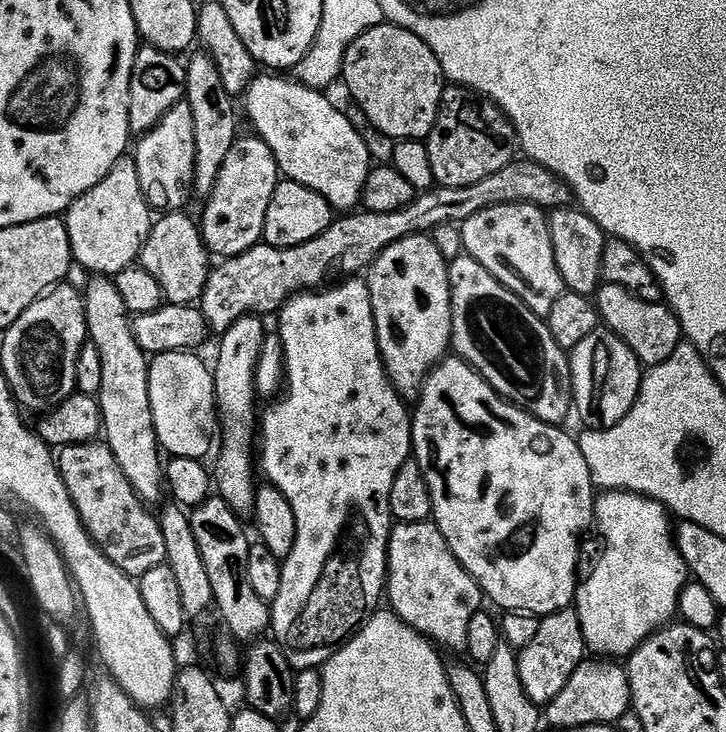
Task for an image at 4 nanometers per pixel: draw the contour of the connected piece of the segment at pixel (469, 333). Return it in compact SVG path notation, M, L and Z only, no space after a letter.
M462 255L448 265L448 277L452 287L452 343L455 355L465 360L479 376L486 378L490 386L510 404L523 408L542 422L563 425L564 419L574 412L572 395L572 365L565 349L554 342L545 317L534 314L518 294L514 294L490 270L482 266L473 256Z

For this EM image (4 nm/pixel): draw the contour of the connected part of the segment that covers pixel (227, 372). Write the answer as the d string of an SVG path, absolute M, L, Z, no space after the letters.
M259 315L244 316L230 330L226 330L219 337L220 353L214 363L214 375L216 378L216 406L218 409L218 452L220 457L214 464L214 488L219 499L224 500L237 514L251 513L256 506L257 481L252 481L252 468L254 472L254 445L258 440L258 408L256 412L256 371L258 370L258 354L262 354L262 342L266 335L266 329Z

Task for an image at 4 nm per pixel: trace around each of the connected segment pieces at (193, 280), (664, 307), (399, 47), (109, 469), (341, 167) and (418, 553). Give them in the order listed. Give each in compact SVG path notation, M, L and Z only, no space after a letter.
M187 211L163 213L153 223L150 234L140 252L139 267L154 274L158 286L162 286L165 301L170 304L195 305L206 290L210 271L210 253L200 234L200 225L187 216Z
M601 283L594 293L594 303L603 327L613 332L639 358L641 365L651 366L666 362L670 354L682 343L682 333L678 318L667 303L642 302L634 294L622 290L622 286Z
M382 23L376 28L369 28L346 50L342 84L348 87L350 95L356 99L355 107L362 112L373 129L399 141L427 141L436 116L440 112L440 99L444 96L446 77L436 55L422 38L410 30L399 28L396 24Z
M93 442L90 444L71 444L69 448L59 449L58 463L60 466L60 477L64 480L66 490L82 518L84 528L92 536L92 540L103 550L104 556L114 562L128 576L139 578L146 574L146 570L154 570L154 566L166 561L166 541L162 539L160 521L150 513L149 505L140 499L118 461L108 445L104 442Z
M260 74L257 75L256 79L252 81L251 86L248 88L247 92L244 93L242 97L242 103L244 103L244 108L248 111L248 120L252 123L251 131L255 135L259 136L261 140L266 142L266 146L270 146L270 150L274 154L274 158L278 162L280 167L280 175L285 180L293 180L298 182L299 185L306 186L307 189L314 190L315 193L322 194L326 198L327 202L331 207L338 212L348 212L352 209L355 209L363 199L364 188L366 178L368 177L369 172L372 171L374 167L374 161L371 158L371 154L367 149L366 142L362 135L361 129L355 127L352 124L349 113L346 111L339 112L330 101L327 100L325 93L323 91L307 88L305 84L301 84L299 80L295 78L289 78L287 80L287 75L284 74Z
M425 522L423 524L401 524L397 523L392 529L392 537L388 540L388 575L386 577L386 600L390 603L391 611L395 612L405 624L414 629L415 632L419 632L421 636L427 638L433 645L439 646L441 649L453 648L453 653L460 654L468 647L466 642L466 630L470 630L470 618L474 618L474 614L481 611L482 593L478 582L466 571L466 569L460 565L458 558L450 550L450 546L446 542L446 538L441 534L439 528L435 523Z

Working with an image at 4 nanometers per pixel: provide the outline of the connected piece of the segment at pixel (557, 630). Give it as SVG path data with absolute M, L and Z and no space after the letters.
M564 608L541 619L538 626L538 638L530 642L530 646L519 649L520 661L518 672L522 674L522 686L526 686L526 694L538 705L546 706L558 694L562 694L562 686L570 682L574 670L586 658L586 645L582 634L582 622L572 608Z

